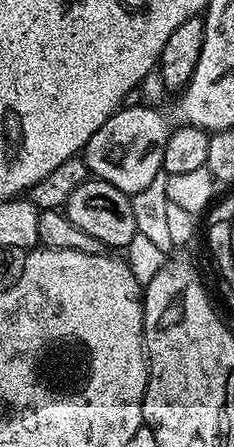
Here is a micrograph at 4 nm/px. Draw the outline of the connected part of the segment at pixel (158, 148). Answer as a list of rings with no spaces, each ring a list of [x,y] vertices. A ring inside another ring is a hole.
[[[123,106],[113,112],[108,122],[88,138],[84,149],[87,173],[99,180],[107,180],[127,194],[144,190],[144,186],[162,172],[164,146],[170,141],[172,131],[165,114],[158,112],[162,110],[154,106],[141,107]]]

